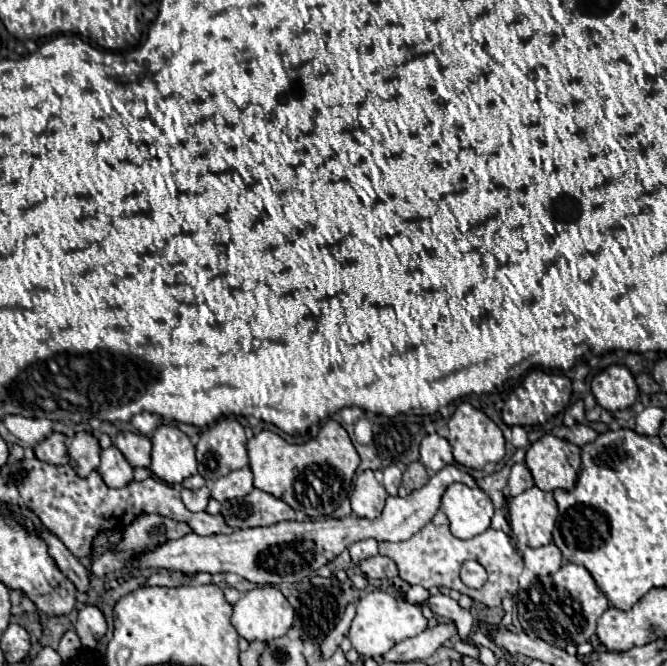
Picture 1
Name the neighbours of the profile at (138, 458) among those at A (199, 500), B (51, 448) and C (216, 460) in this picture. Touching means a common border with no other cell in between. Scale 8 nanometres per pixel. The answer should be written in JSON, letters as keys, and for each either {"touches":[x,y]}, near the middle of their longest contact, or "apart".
{"A":"apart","B":"apart","C":"apart"}

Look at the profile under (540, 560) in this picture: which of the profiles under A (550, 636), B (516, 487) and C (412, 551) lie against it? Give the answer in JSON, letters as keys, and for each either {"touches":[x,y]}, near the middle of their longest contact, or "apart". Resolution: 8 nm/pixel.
{"A":{"touches":[550,574]},"B":"apart","C":{"touches":[523,560]}}

